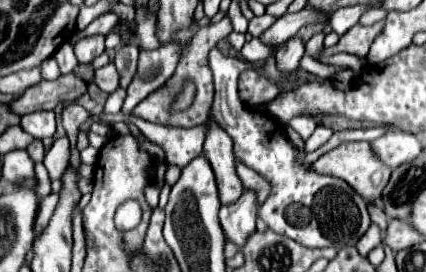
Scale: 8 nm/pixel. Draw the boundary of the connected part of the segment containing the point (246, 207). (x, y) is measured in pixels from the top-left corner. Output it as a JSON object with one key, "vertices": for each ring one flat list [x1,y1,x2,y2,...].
{"vertices":[[245,191,235,203,223,205,219,209,219,221,225,237,237,247,243,247,251,237,251,233,255,233,255,221,257,221,255,193]]}

